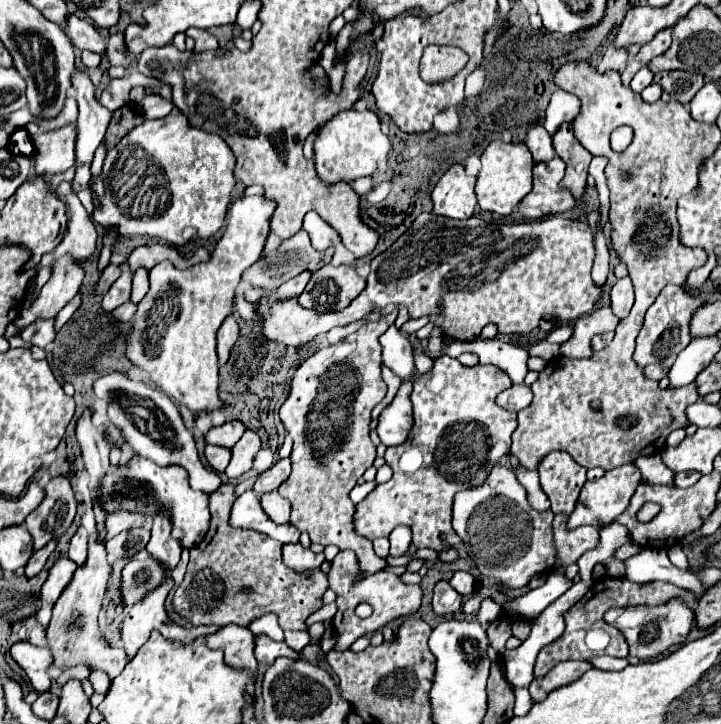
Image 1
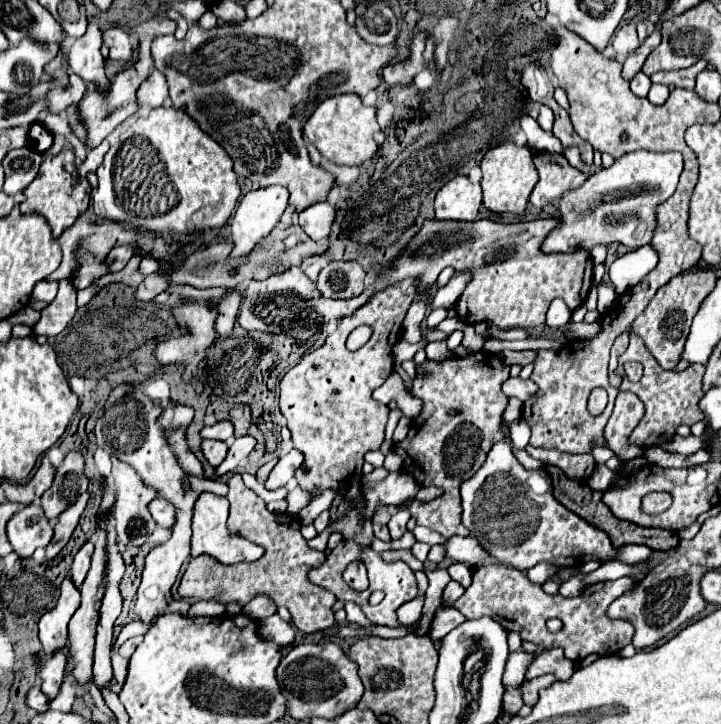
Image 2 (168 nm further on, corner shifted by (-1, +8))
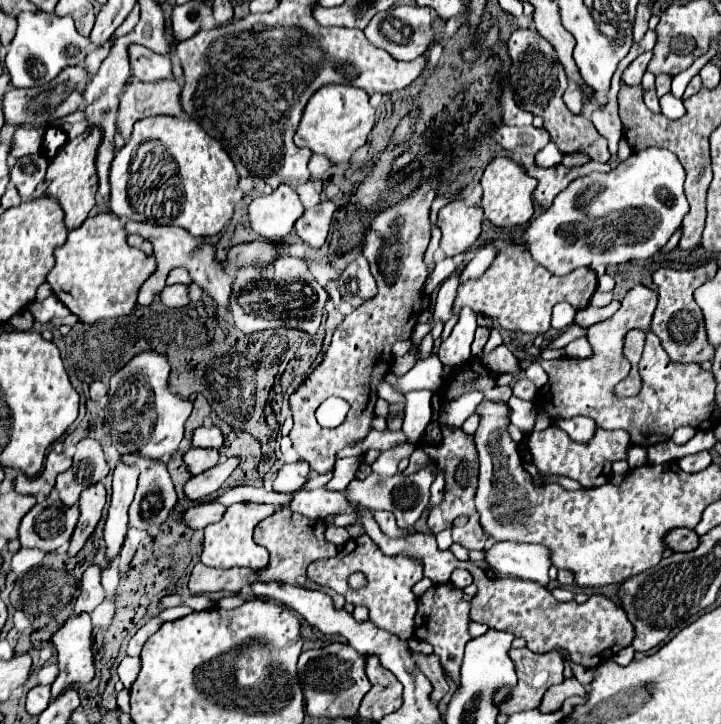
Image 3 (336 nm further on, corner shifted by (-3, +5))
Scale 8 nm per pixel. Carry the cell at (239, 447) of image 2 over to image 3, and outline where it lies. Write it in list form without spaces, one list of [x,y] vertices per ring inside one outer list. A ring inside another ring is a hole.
[[[229,457],[223,463],[217,463],[213,469],[207,469],[201,475],[191,477],[185,485],[185,495],[191,501],[201,501],[207,495],[213,495],[225,483],[225,479],[235,471],[239,463],[241,463],[239,457]]]

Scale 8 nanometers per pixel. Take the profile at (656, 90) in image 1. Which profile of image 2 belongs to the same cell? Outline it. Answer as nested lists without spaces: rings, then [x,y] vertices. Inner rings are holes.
[[[653,84],[653,86],[651,86],[651,92],[649,92],[647,98],[649,98],[651,104],[661,106],[661,104],[665,104],[667,96],[669,96],[669,88],[667,88],[667,86],[663,86],[663,84]]]

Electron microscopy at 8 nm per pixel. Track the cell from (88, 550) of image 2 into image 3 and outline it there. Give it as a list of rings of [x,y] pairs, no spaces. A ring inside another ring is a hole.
[[[89,565],[85,569],[85,573],[81,577],[81,583],[79,583],[81,593],[79,593],[79,597],[75,601],[75,609],[73,609],[75,615],[79,615],[83,611],[91,613],[105,599],[105,591],[101,587],[99,573],[101,573],[101,567],[99,565]]]

